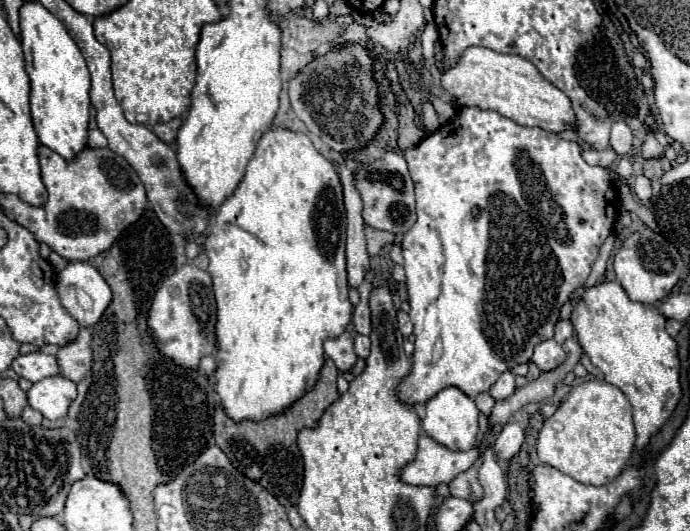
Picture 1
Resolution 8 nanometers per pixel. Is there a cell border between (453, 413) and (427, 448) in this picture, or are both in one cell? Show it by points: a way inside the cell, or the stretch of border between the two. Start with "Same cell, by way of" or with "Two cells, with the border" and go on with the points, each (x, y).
Two cells, with the border (422, 432), (436, 440), (436, 442), (447, 446), (451, 451), (466, 451), (474, 447), (480, 424)

